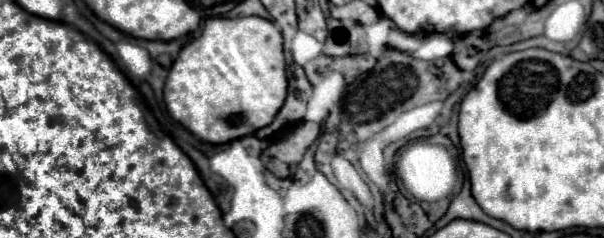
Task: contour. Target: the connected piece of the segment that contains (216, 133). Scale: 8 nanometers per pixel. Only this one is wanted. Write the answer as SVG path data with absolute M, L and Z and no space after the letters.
M259 16L209 18L201 34L179 52L165 82L171 118L211 144L231 142L269 126L285 96L283 38L273 22Z

